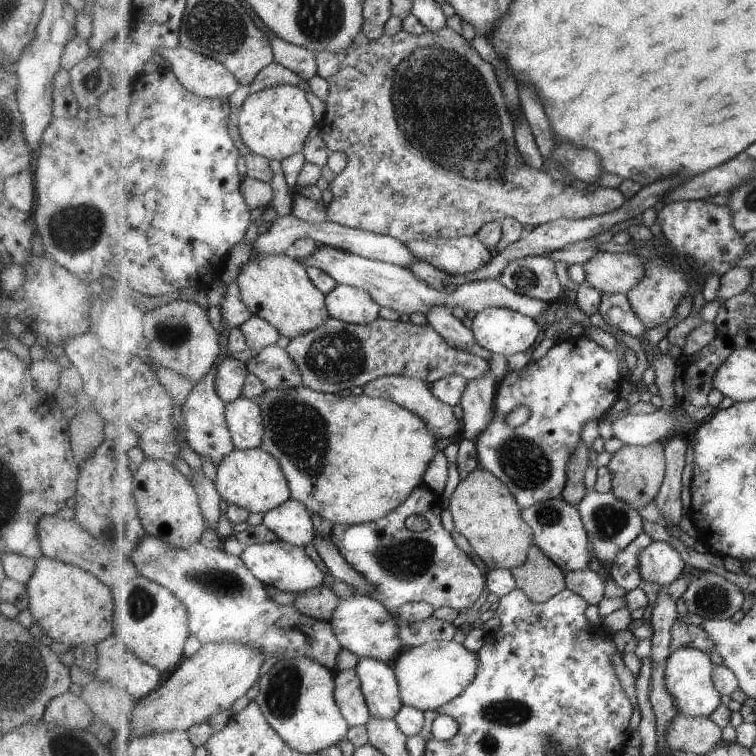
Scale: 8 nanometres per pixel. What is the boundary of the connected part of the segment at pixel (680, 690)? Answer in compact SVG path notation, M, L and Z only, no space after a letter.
M682 646L669 655L666 679L670 693L680 708L679 713L694 717L709 717L720 706L722 694L714 683L715 667L711 656L700 648Z

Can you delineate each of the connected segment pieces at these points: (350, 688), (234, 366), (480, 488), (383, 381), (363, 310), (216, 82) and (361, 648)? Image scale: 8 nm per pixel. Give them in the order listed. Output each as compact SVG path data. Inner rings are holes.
M356 668L337 672L336 701L350 728L367 724L372 717Z
M235 358L225 359L219 365L216 389L227 405L243 397L243 389L249 373L251 372L248 366Z
M483 468L461 479L449 500L455 530L467 538L474 552L485 562L487 571L514 569L527 562L529 549L535 544L536 536L531 525L525 522L522 511L508 484Z
M383 375L363 387L364 394L382 399L389 399L418 414L432 429L438 440L450 438L454 440L461 434L463 427L461 419L453 414L451 405L441 402L432 391L432 385L417 377L403 375Z
M339 284L326 295L326 304L331 317L356 325L375 322L382 307L367 291Z
M181 44L163 50L161 56L169 60L169 68L197 96L227 99L242 85L226 64L213 57L193 52Z
M359 594L340 599L342 603L336 608L329 622L334 626L342 646L351 649L360 658L367 657L394 664L406 647L401 640L399 625L394 619L393 612L382 602Z

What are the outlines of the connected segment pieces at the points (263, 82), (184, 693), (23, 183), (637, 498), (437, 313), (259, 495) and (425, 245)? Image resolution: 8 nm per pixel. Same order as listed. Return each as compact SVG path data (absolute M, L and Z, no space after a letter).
M273 61L268 67L263 68L257 78L248 85L249 94L279 85L298 86L306 91L309 90L308 81L282 64Z
M226 642L204 644L199 652L185 656L178 668L166 675L159 687L137 701L131 722L132 733L118 733L118 737L132 739L135 735L140 737L165 731L186 731L193 724L207 723L211 716L230 709L237 698L249 692L249 688L257 682L261 674L263 662L264 657L260 653L245 645Z
M27 170L6 176L2 191L11 206L17 210L29 213L33 208L34 182Z
M654 442L647 446L624 445L611 456L607 468L613 475L613 488L611 491L614 495L641 510L650 502L655 501L662 489L668 470L665 442Z
M443 305L434 306L427 315L428 322L441 333L441 336L445 337L452 347L473 353L490 362L493 353L477 342L471 328L467 328L459 318L455 318L452 308Z
M261 447L248 451L235 449L216 467L216 489L229 505L265 514L292 498L292 488L280 460Z
M475 237L428 238L416 240L406 245L414 252L419 261L425 261L439 270L452 275L474 273L493 260L491 250Z

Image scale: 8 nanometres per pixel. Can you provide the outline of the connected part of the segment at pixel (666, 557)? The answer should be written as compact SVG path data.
M653 541L640 554L644 582L653 582L659 586L673 584L687 565L681 553L664 541Z

